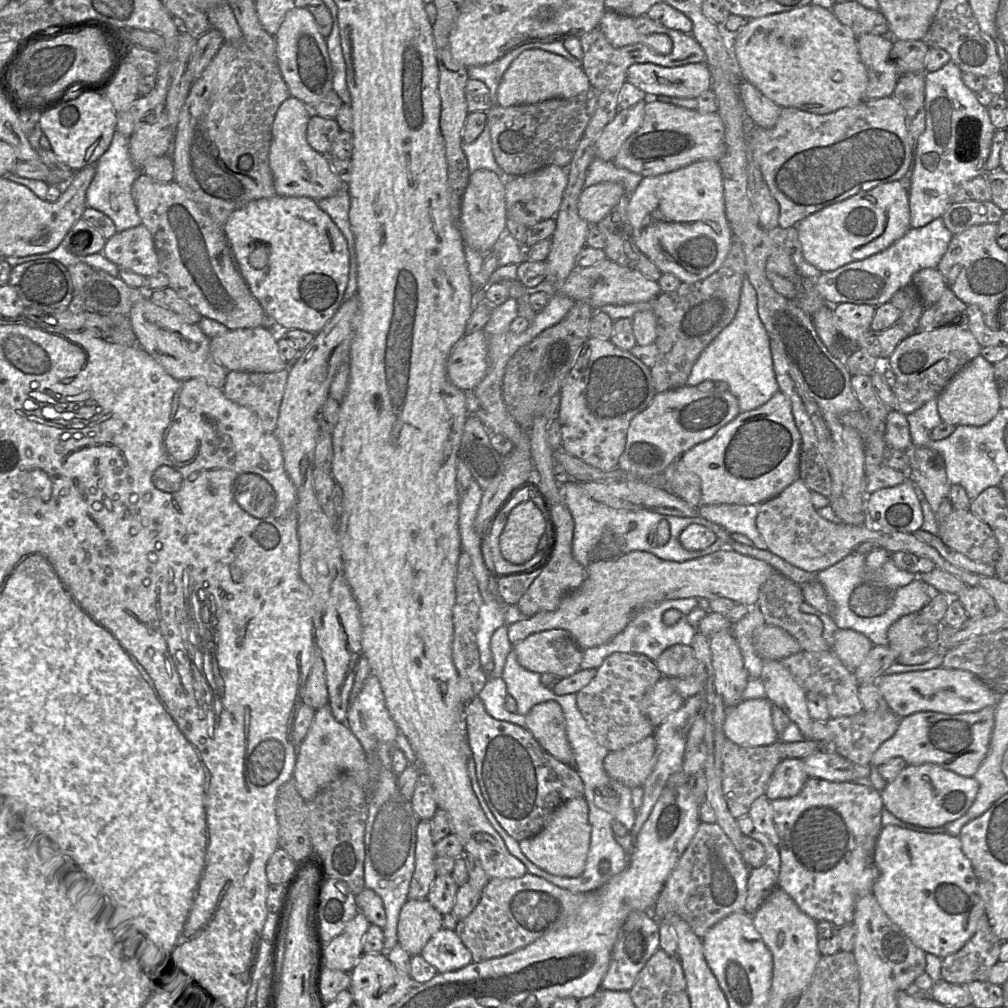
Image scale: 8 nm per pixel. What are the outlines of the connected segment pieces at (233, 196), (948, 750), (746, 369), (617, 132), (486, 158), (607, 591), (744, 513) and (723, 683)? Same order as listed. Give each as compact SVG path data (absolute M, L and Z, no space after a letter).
M224 42L203 73L195 79L180 112L171 157L174 181L221 228L235 210L251 201L276 195L269 164L272 124L281 103L290 97L277 60L269 60L243 42Z
M989 706L960 714L920 711L900 718L896 732L873 754L871 765L878 767L891 758L901 757L907 765L934 763L958 775L973 777L989 749L995 709Z
M746 277L732 322L701 352L685 386L697 386L704 381L727 383L729 391L737 398L740 413L761 407L779 390L773 370L770 339L757 311L756 291Z
M645 99L627 109L620 109L603 129L596 142L596 157L612 161L625 140L639 129L645 113Z
M488 125L474 142L463 141L462 150L467 158L470 174L478 169L488 169L495 172L503 181L508 180L507 174L494 158Z
M727 547L685 562L665 561L645 551L591 561L586 567L583 584L566 594L556 610L539 612L507 625L509 640L515 645L534 633L564 629L585 650L608 642L627 626L639 610L665 600L728 598L736 604L752 607L757 605L760 589L773 571L765 561Z
M713 504L700 505L698 516L711 521L729 534L739 533L748 537L757 549L767 549L767 545L756 527L756 518L761 504Z
M732 630L719 631L709 637L714 687L726 708L742 701L749 674Z

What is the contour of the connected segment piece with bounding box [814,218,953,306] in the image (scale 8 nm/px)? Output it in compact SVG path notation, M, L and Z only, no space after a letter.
M937 218L924 227L909 229L902 238L882 252L853 261L834 271L821 273L814 279L816 288L828 305L854 303L880 306L889 302L900 288L910 284L916 272L937 268L952 236L942 218Z

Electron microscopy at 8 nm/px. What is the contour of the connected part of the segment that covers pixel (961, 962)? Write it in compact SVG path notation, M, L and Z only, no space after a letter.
M984 914L978 921L974 935L966 944L942 959L942 981L957 985L987 981L992 967L999 960L1001 944Z

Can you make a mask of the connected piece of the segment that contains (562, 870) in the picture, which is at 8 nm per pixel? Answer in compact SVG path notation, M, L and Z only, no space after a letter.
M584 797L566 801L549 817L542 832L519 842L524 855L542 870L562 877L580 876L586 865L590 847L589 807Z

